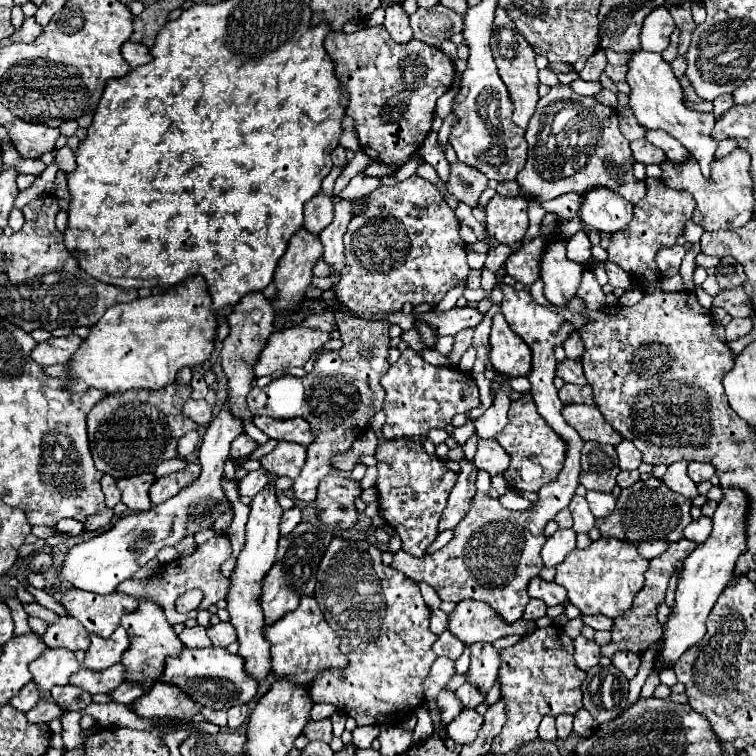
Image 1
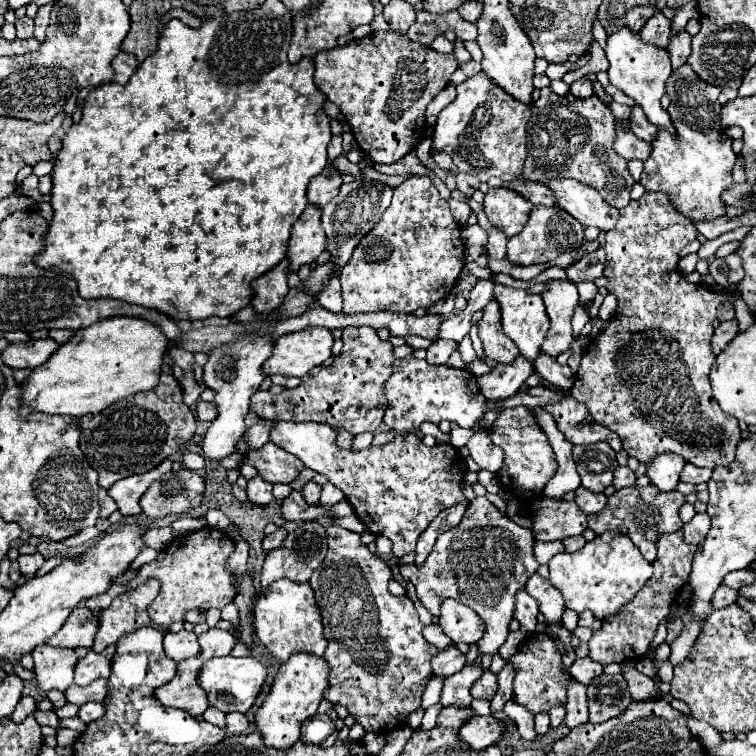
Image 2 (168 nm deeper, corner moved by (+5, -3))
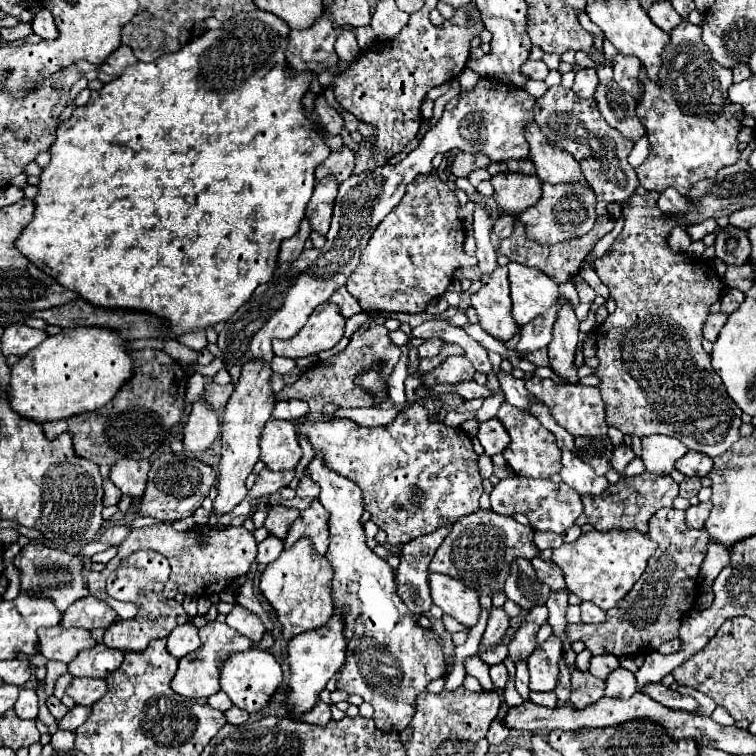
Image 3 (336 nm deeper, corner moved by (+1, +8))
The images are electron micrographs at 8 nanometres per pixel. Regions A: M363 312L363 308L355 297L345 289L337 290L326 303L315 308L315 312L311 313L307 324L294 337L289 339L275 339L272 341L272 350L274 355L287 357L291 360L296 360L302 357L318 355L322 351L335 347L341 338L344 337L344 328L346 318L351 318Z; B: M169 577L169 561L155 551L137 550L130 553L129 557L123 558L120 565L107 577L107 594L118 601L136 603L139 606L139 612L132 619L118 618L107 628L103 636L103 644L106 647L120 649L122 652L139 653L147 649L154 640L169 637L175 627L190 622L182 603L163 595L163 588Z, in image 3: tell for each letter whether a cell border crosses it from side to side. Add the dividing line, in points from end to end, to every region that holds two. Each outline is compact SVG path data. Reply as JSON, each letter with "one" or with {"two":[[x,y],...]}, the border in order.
{"A":{"two":[[328,302],[334,302],[345,318]]},"B":"one"}

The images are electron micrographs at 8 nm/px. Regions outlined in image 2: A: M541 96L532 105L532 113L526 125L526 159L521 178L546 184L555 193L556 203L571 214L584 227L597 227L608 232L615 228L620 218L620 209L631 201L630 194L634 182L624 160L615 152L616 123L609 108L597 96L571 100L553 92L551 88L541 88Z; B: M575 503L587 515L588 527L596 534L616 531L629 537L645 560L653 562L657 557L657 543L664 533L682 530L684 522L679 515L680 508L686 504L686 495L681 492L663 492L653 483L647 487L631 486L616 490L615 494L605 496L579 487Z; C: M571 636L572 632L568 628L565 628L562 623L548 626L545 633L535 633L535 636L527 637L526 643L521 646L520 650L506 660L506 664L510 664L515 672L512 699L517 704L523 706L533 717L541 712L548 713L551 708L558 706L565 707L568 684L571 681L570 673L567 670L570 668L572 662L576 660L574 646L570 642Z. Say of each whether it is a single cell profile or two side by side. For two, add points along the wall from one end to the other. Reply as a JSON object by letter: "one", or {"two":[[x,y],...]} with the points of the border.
{"A":{"two":[[546,183],[549,179],[576,179],[591,185],[608,203],[619,209]]},"B":{"two":[[608,496],[606,504],[600,511],[587,515]]},"C":{"two":[[545,633],[552,639],[562,656],[561,663],[566,670]]}}

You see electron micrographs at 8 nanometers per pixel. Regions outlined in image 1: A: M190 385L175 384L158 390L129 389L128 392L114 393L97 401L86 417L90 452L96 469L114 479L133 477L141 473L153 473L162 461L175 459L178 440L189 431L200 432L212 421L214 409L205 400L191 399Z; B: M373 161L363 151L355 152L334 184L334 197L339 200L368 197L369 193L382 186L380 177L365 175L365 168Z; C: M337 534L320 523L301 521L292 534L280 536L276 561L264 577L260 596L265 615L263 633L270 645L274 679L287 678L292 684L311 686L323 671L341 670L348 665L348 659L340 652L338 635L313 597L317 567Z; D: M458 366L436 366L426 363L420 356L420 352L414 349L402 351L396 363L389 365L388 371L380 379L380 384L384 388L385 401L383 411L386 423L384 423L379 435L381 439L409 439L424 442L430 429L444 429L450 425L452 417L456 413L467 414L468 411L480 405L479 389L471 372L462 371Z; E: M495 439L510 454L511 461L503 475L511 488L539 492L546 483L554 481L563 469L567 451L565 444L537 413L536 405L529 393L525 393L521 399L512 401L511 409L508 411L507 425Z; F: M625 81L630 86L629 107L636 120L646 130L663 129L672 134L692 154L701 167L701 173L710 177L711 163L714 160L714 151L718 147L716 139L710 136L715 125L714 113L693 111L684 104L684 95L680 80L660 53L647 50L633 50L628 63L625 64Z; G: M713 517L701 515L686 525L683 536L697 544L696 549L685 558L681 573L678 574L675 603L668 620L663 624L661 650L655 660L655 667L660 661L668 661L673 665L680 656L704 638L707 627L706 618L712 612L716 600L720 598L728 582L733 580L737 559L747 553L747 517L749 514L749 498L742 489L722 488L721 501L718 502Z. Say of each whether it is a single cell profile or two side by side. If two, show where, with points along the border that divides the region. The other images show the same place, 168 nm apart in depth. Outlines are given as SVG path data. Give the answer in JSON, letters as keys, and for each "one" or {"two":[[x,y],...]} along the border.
{"A":{"two":[[190,399],[183,405],[182,411],[203,427]]},"B":{"two":[[363,171],[361,170],[356,174],[336,196]]},"C":{"two":[[312,596],[303,595],[293,609],[284,612],[276,620],[265,626]]},"D":"one","E":"one","F":"one","G":{"two":[[711,517],[712,528],[709,535],[697,544]]}}

